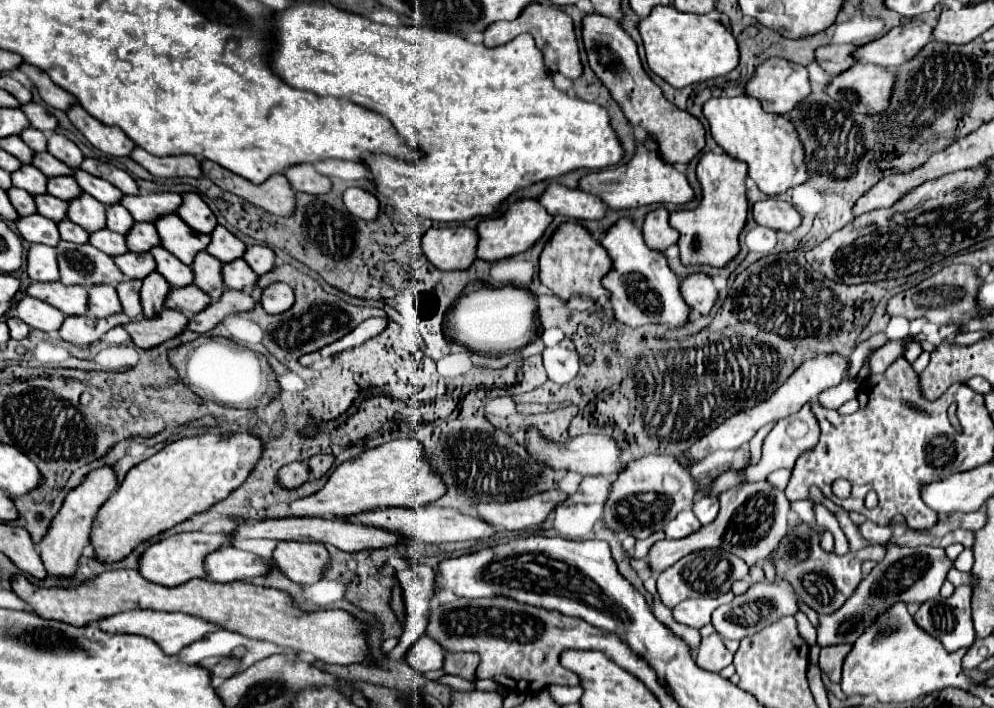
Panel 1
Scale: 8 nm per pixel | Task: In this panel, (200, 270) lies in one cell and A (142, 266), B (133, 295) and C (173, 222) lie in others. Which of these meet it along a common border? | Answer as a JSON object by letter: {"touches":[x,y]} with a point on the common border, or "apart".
{"A":"apart","B":"apart","C":{"touches":[195,256]}}

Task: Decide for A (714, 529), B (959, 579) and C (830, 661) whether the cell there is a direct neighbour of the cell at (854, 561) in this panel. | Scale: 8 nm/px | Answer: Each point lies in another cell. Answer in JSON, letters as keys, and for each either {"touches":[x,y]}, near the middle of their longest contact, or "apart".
{"A":{"touches":[777,545]},"B":"apart","C":"apart"}

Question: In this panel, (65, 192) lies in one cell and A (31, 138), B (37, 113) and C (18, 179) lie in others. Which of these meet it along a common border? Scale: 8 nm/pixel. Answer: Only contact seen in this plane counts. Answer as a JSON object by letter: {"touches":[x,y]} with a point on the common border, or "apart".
{"A":"apart","B":"apart","C":{"touches":[46,185]}}

